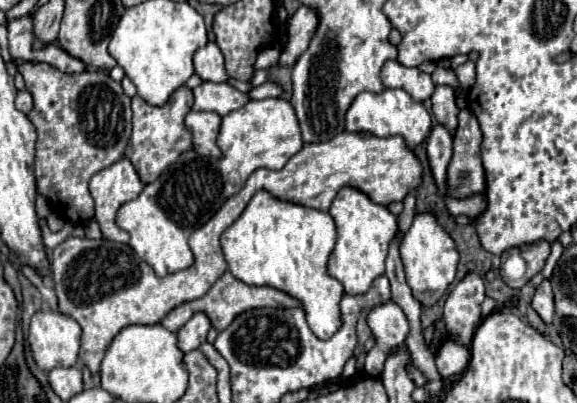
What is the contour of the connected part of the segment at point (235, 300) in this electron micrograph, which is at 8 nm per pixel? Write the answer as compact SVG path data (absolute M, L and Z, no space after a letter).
M226 271L226 273L222 275L222 279L218 279L218 281L212 285L212 289L210 289L204 297L200 297L200 299L196 299L196 301L190 301L190 303L178 305L176 309L172 309L172 311L162 319L160 325L166 327L168 331L176 333L194 313L206 313L208 319L210 319L210 323L212 323L212 327L214 327L216 331L224 331L224 329L226 329L240 313L244 313L244 311L258 309L258 307L296 307L296 305L298 305L298 301L294 301L290 295L286 295L286 293L282 293L282 291L278 291L278 289L272 289L272 287L250 287L250 285L242 283L240 279L236 279L230 271Z

